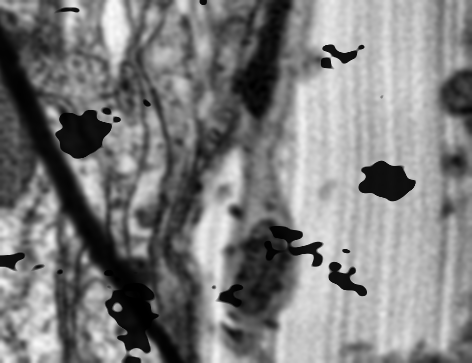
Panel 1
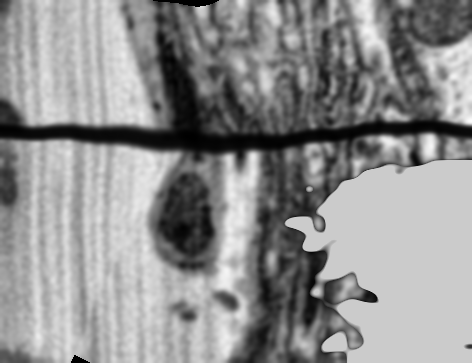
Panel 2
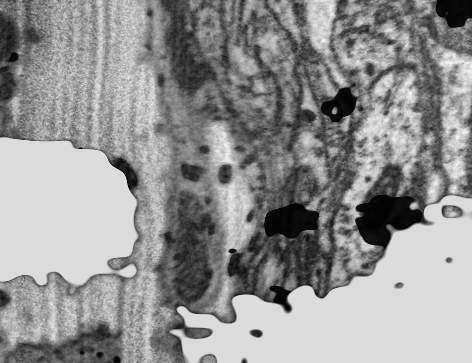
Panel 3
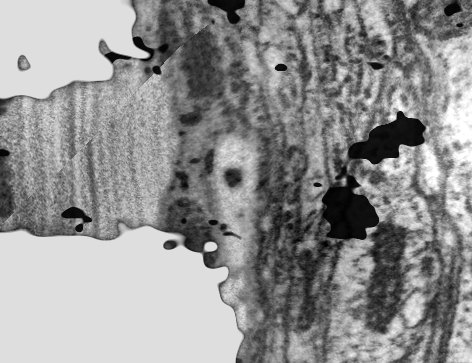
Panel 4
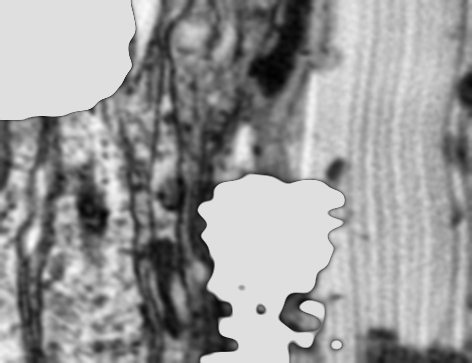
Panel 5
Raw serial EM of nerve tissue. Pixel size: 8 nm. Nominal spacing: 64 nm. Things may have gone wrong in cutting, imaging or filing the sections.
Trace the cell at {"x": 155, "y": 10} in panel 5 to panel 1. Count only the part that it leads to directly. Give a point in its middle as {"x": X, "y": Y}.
{"x": 116, "y": 33}

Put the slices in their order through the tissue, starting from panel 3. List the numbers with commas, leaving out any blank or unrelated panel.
3, 5, 1, 4, 2

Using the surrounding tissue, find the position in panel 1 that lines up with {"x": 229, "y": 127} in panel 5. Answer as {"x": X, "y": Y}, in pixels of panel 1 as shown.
{"x": 221, "y": 146}

